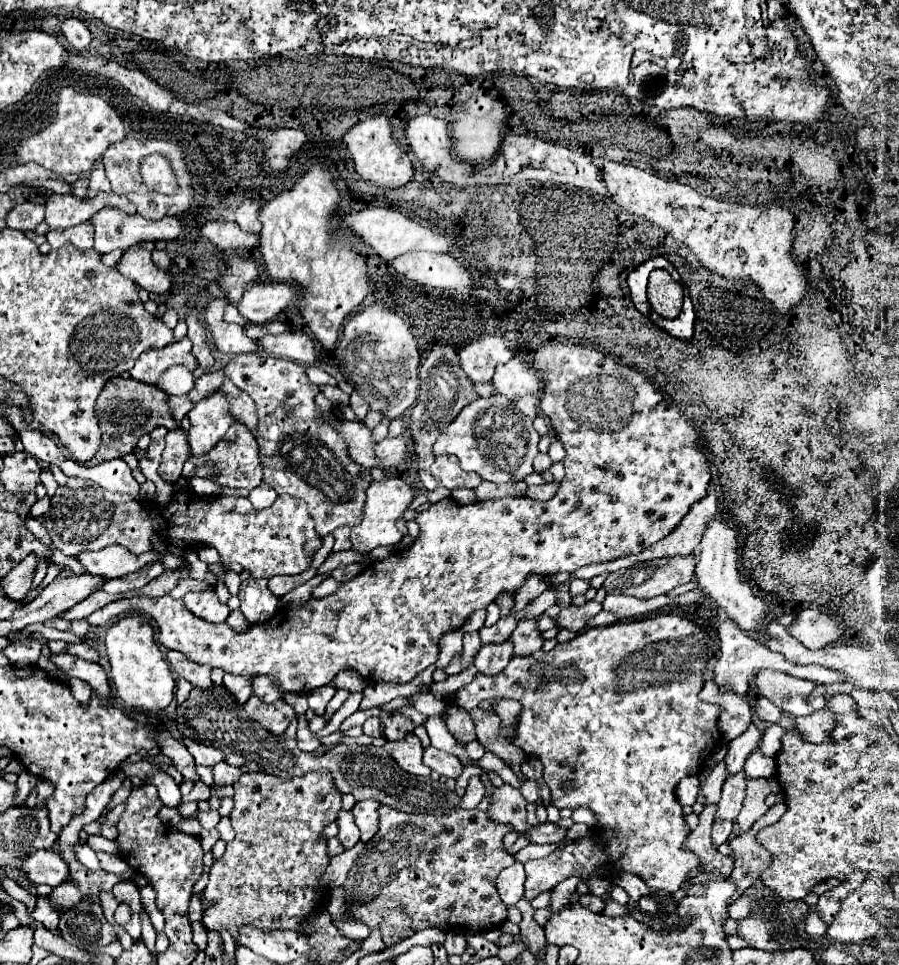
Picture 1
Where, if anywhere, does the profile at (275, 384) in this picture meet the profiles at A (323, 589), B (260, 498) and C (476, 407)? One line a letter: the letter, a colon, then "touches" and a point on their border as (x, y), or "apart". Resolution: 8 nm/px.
A: apart
B: touches (270, 486)
C: apart

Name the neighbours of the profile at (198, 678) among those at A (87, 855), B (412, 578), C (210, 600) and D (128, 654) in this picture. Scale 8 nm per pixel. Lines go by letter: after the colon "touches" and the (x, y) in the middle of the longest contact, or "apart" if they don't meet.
A: apart
B: touches (188, 657)
C: apart
D: touches (167, 661)

